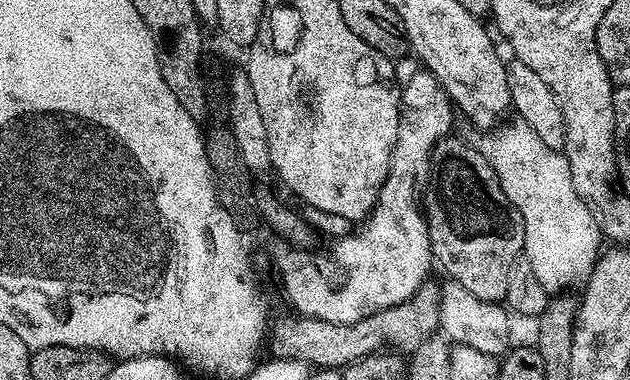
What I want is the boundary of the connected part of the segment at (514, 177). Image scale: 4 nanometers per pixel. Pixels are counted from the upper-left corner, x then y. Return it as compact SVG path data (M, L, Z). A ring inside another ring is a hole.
M511 119L511 123L503 122L483 134L486 136L480 142L482 156L492 165L514 208L522 214L524 257L532 265L532 273L536 273L540 285L544 285L547 293L566 293L570 291L569 287L581 288L590 276L590 270L598 264L598 256L604 247L602 230L596 225L596 217L588 213L588 205L580 201L576 185L572 185L572 173L568 169L565 154L556 149L548 149L548 145L544 145L544 141L540 141L540 137L528 129L523 119Z

